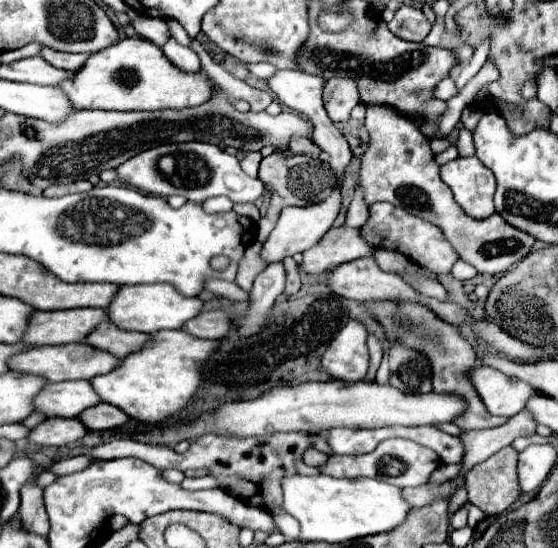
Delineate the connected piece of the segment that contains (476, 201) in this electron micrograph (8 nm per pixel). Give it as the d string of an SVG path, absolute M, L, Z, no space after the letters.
M457 157L441 167L441 179L451 187L455 201L473 219L495 213L495 177L477 157Z

